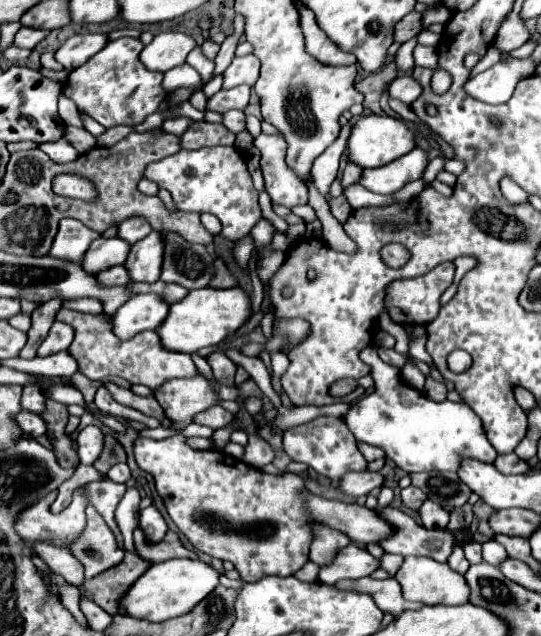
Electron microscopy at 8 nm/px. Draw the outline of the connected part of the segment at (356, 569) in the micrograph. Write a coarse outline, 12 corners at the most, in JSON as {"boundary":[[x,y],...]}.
{"boundary":[[350,543],[320,567],[318,579],[334,585],[376,571],[380,561]]}

